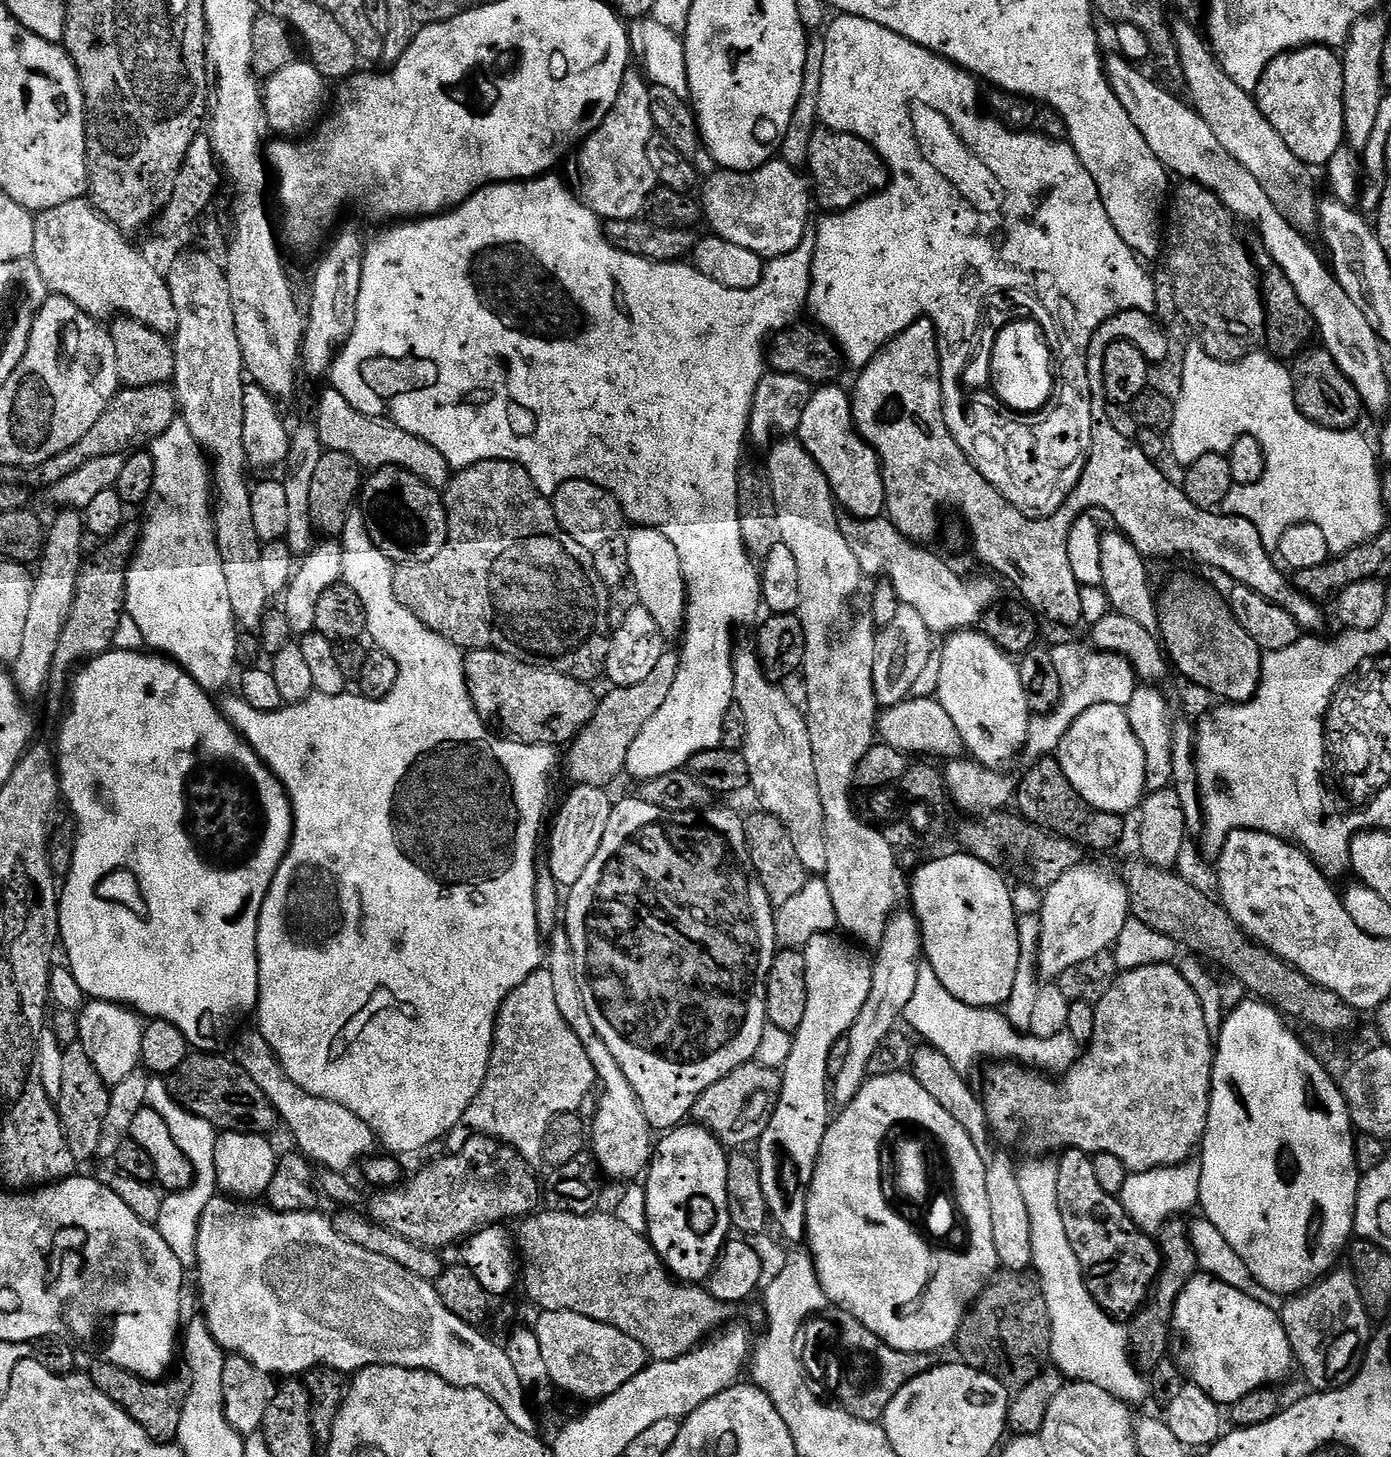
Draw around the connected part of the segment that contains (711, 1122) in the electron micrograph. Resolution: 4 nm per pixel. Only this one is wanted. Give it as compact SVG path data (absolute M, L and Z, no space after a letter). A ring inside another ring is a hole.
M755 1062L738 1066L722 1082L714 1082L694 1102L691 1119L702 1128L709 1128L725 1149L740 1150L744 1144L755 1145L760 1136L770 1126L770 1118L778 1106L782 1076L777 1069L767 1068Z

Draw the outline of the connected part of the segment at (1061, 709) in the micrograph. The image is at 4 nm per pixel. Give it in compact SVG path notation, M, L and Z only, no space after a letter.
M1064 642L1050 650L1054 670L1060 677L1061 700L1050 712L1033 715L1029 719L1028 740L1023 751L1025 757L1029 756L1029 761L1035 762L1059 753L1062 738L1073 722L1090 710L1090 706L1118 705L1126 708L1136 693L1138 677L1128 659L1084 644Z

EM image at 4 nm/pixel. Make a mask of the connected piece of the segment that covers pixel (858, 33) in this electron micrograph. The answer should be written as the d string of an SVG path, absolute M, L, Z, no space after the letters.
M843 14L835 18L837 20L833 19L823 33L826 60L823 63L821 98L818 100L819 123L835 132L845 132L866 141L884 159L890 177L888 186L881 192L868 196L861 204L855 204L844 212L825 215L825 220L814 228L816 257L812 263L812 289L808 295L808 308L816 315L815 323L835 338L840 351L844 353L845 361L851 367L853 364L856 370L863 370L885 344L921 318L927 318L934 324L944 324L940 308L944 308L944 296L952 300L952 292L956 292L952 284L972 284L972 288L960 288L960 292L972 292L972 304L984 296L984 288L992 288L992 284L996 284L996 288L1024 288L1028 296L1036 296L1036 292L1040 292L1040 300L1044 300L1044 312L1096 312L1096 320L1104 321L1126 310L1155 313L1153 277L1149 269L1143 268L1145 265L1141 257L1130 246L1126 246L1118 230L1114 230L1114 222L1110 222L1110 214L1106 214L1098 186L1094 178L1090 178L1086 166L1071 144L1052 139L1036 130L1013 130L991 115L983 116L976 109L982 104L982 92L976 89L977 77L959 68L957 64L951 64L945 56L934 54L902 38L902 34L894 34L894 30L886 30L886 26L878 26L878 22Z

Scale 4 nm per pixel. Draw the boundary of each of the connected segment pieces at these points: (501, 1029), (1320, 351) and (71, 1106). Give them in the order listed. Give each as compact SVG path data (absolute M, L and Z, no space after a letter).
M542 966L539 970L537 970L534 974L530 974L530 978L526 978L526 982L522 982L522 986L518 986L509 994L506 999L502 1002L502 1006L500 1007L500 1013L498 1014L498 1018L496 1019L496 1029L494 1030L494 1038L492 1039L492 1053L490 1054L490 1062L488 1063L488 1069L486 1070L486 1082L482 1082L482 1090L478 1090L478 1094L474 1098L474 1102L470 1102L470 1106L466 1110L466 1114L464 1115L463 1121L456 1127L456 1129L450 1133L448 1133L446 1137L446 1144L449 1144L449 1149L452 1150L460 1150L465 1147L464 1144L468 1140L468 1128L472 1132L485 1132L488 1136L493 1136L493 1141L499 1142L504 1146L511 1146L515 1148L517 1154L529 1162L540 1162L543 1161L544 1158L544 1139L546 1138L546 1130L548 1129L548 1123L552 1121L552 1119L556 1116L561 1116L562 1114L566 1114L567 1112L575 1112L579 1113L581 1111L580 1107L584 1104L584 1099L587 1098L588 1095L593 1095L594 1089L597 1087L598 1081L596 1078L596 1071L594 1070L594 1066L590 1066L590 1057L586 1055L586 1046L582 1046L582 1042L578 1042L578 1034L574 1034L574 1030L570 1030L570 1026L566 1022L566 1018L562 1018L562 1013L558 1010L558 1001L554 999L554 981L550 978L550 974L548 973L547 967Z
M1308 346L1291 361L1292 389L1296 405L1302 415L1310 422L1322 426L1326 430L1347 432L1355 429L1360 415L1365 415L1366 409L1358 390L1354 390L1354 382L1342 374L1338 362L1322 346Z
M78 1042L64 1048L62 1058L62 1094L58 1097L60 1121L64 1127L64 1137L77 1162L84 1162L97 1155L98 1142L101 1141L102 1122L110 1107L110 1085L90 1062L90 1054Z

